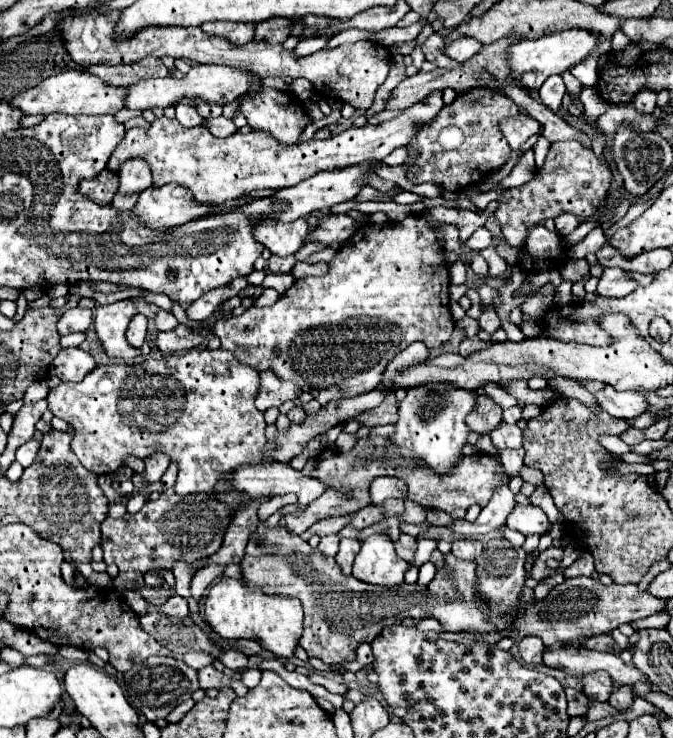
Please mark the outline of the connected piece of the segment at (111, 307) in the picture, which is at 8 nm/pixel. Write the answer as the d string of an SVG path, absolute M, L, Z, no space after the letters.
M121 300L95 308L95 336L109 358L131 360L140 355L140 350L129 346L125 338L127 324L135 312L137 310L131 300Z

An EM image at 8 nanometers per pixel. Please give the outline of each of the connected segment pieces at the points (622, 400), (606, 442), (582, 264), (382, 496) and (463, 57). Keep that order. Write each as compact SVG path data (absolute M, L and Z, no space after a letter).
M605 386L601 392L595 394L597 402L603 406L605 412L617 418L637 418L649 410L649 402L639 392L621 392L613 390L613 386Z
M601 436L599 442L601 442L609 452L613 452L613 454L627 454L627 452L631 452L631 448L633 448L633 446L629 446L627 442L623 442L619 436Z
M569 258L569 260L565 262L565 266L561 268L561 276L567 278L567 280L571 280L571 282L581 280L587 272L589 272L589 264L587 264L585 258L581 258L581 260Z
M379 476L371 482L371 500L373 504L381 504L387 498L407 498L407 486L403 480L389 478L389 476Z
M457 38L451 44L443 44L441 52L445 52L449 58L453 58L457 62L467 62L473 54L479 54L481 48L483 48L483 44L473 38Z

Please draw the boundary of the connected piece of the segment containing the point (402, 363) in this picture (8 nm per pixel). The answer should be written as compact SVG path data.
M421 342L409 344L401 354L397 354L397 356L389 362L389 366L385 368L385 374L383 374L383 382L393 382L395 374L401 374L405 368L409 368L409 366L413 366L413 364L425 362L427 356L429 356L429 350L425 348L425 344L421 344Z

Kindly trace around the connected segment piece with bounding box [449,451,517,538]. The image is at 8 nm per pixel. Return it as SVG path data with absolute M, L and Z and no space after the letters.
M499 451L496 455L498 462L501 467L497 471L497 480L499 480L499 475L501 477L506 477L507 480L497 482L495 489L495 494L491 496L489 504L481 510L479 518L475 522L467 522L465 518L463 520L451 520L449 524L449 530L453 530L455 534L463 534L465 538L473 538L477 534L487 534L495 528L501 528L507 520L507 514L513 512L513 506L517 506L515 502L515 494L509 490L509 476L505 472L499 458Z

